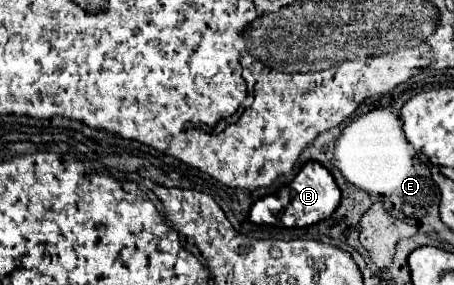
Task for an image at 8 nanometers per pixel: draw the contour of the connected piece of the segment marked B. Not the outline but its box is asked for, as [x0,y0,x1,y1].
[249,161,341,227]

